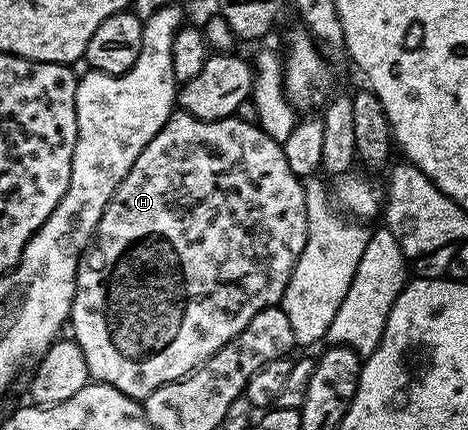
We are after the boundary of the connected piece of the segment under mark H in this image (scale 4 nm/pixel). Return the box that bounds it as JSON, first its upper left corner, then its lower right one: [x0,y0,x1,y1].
[69,110,307,402]

